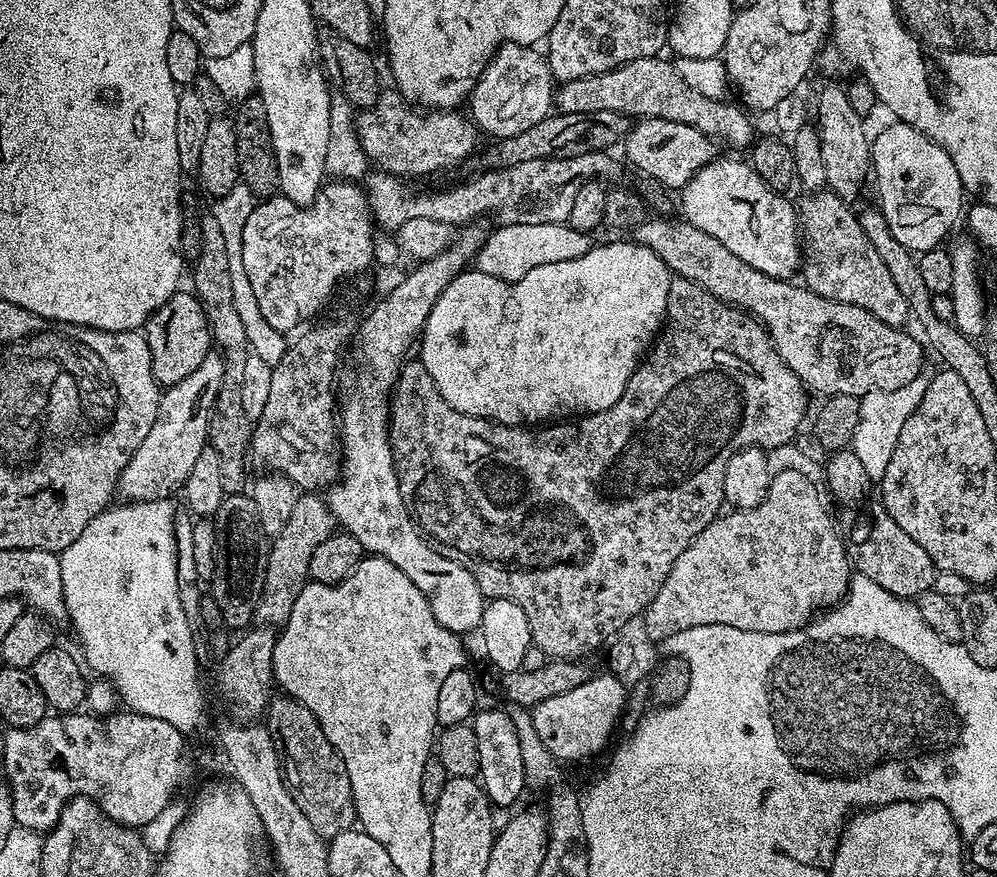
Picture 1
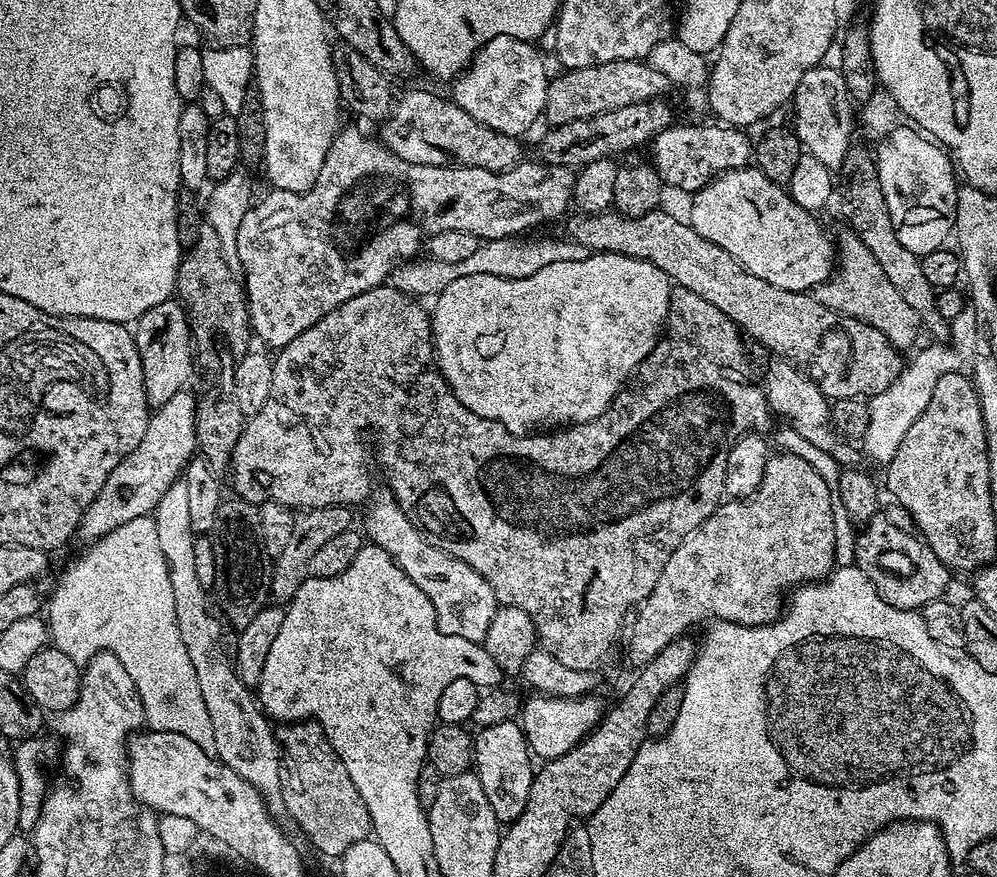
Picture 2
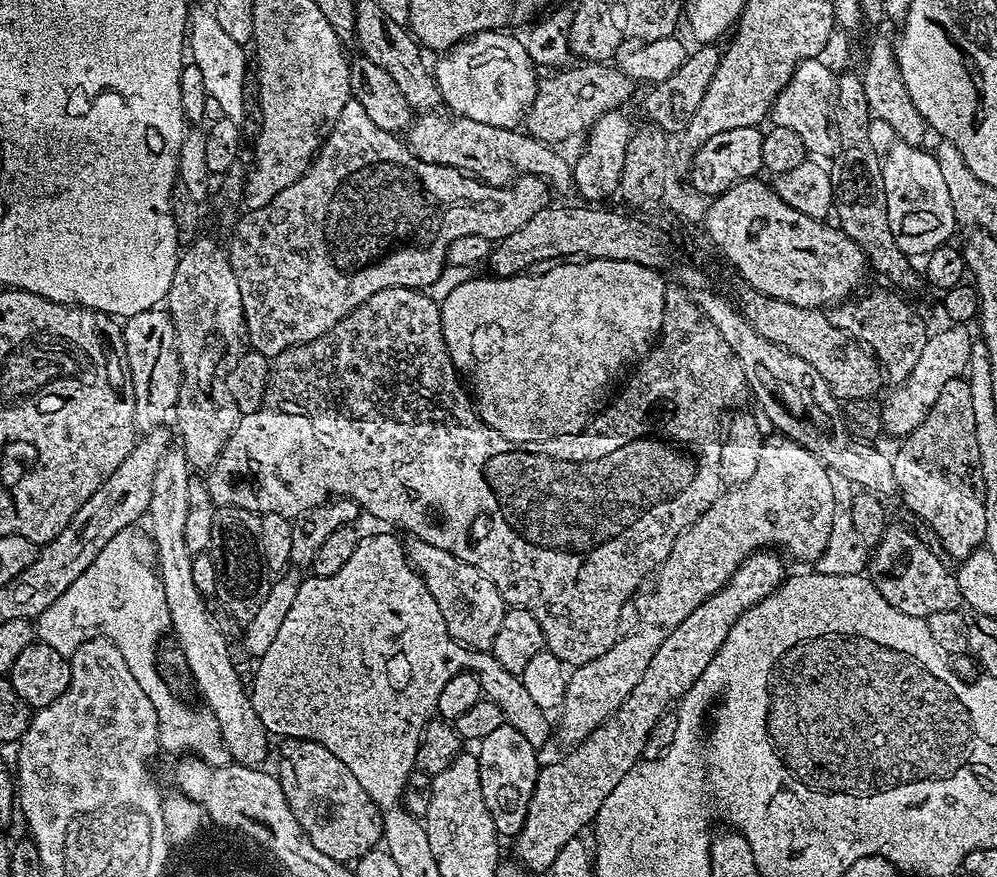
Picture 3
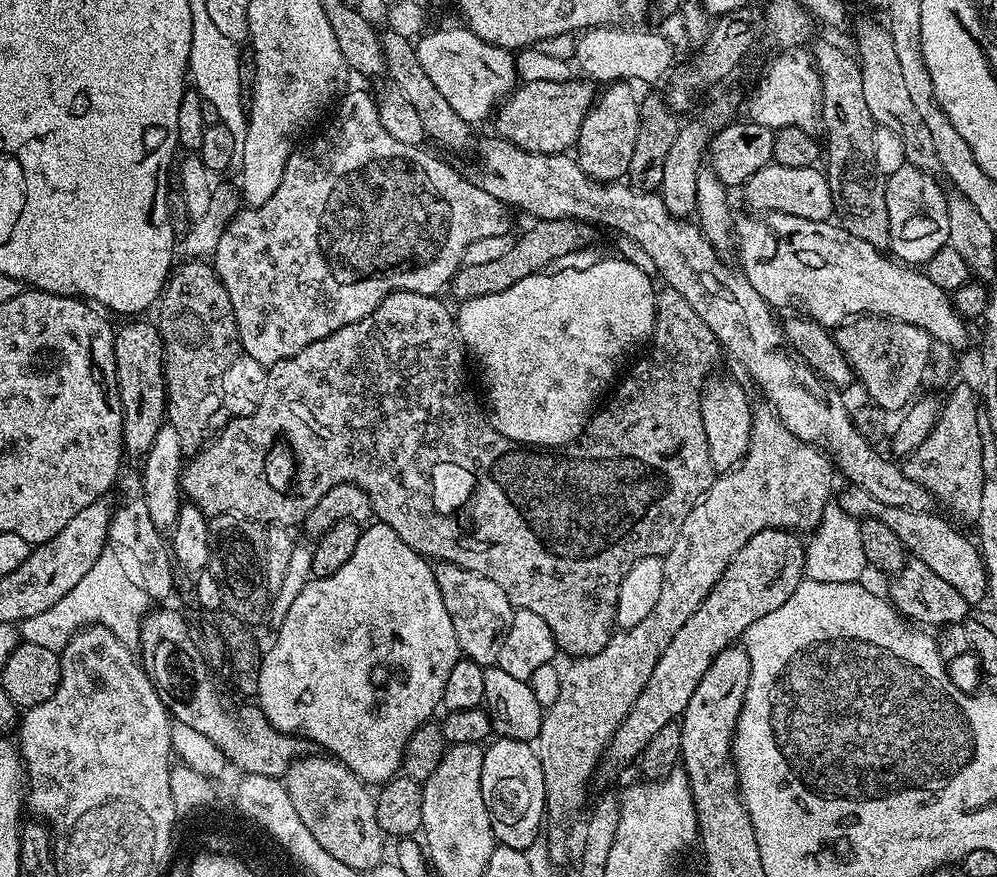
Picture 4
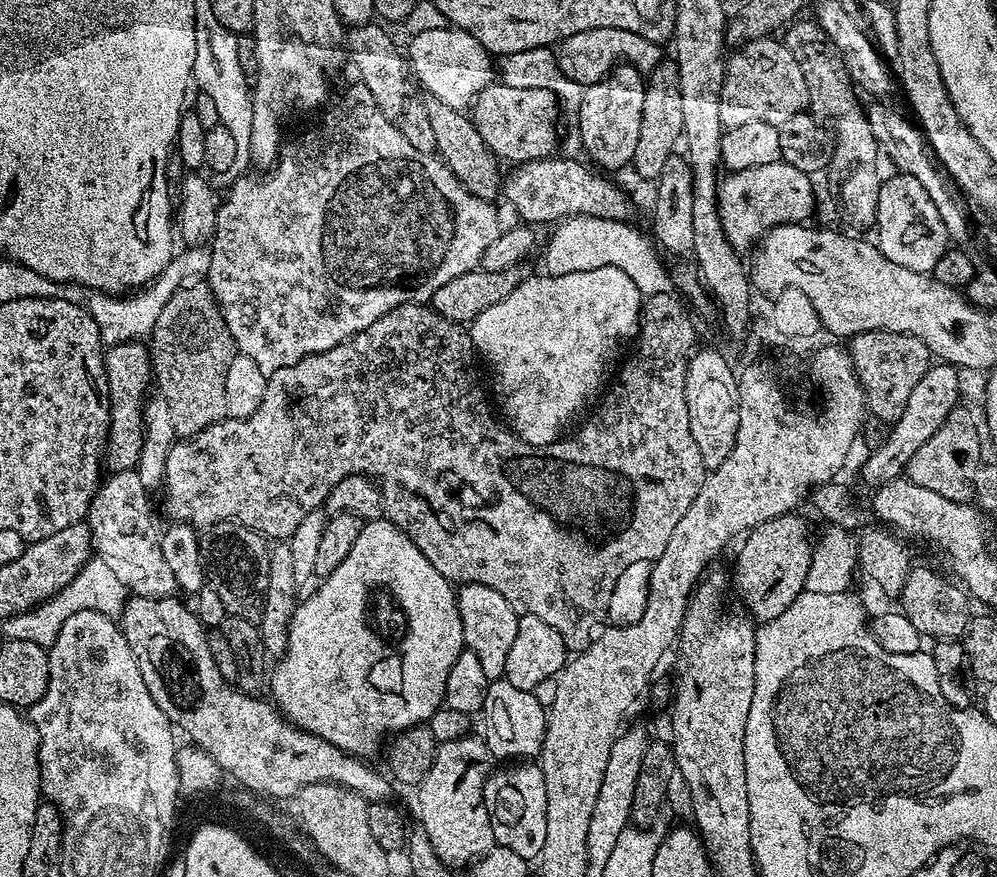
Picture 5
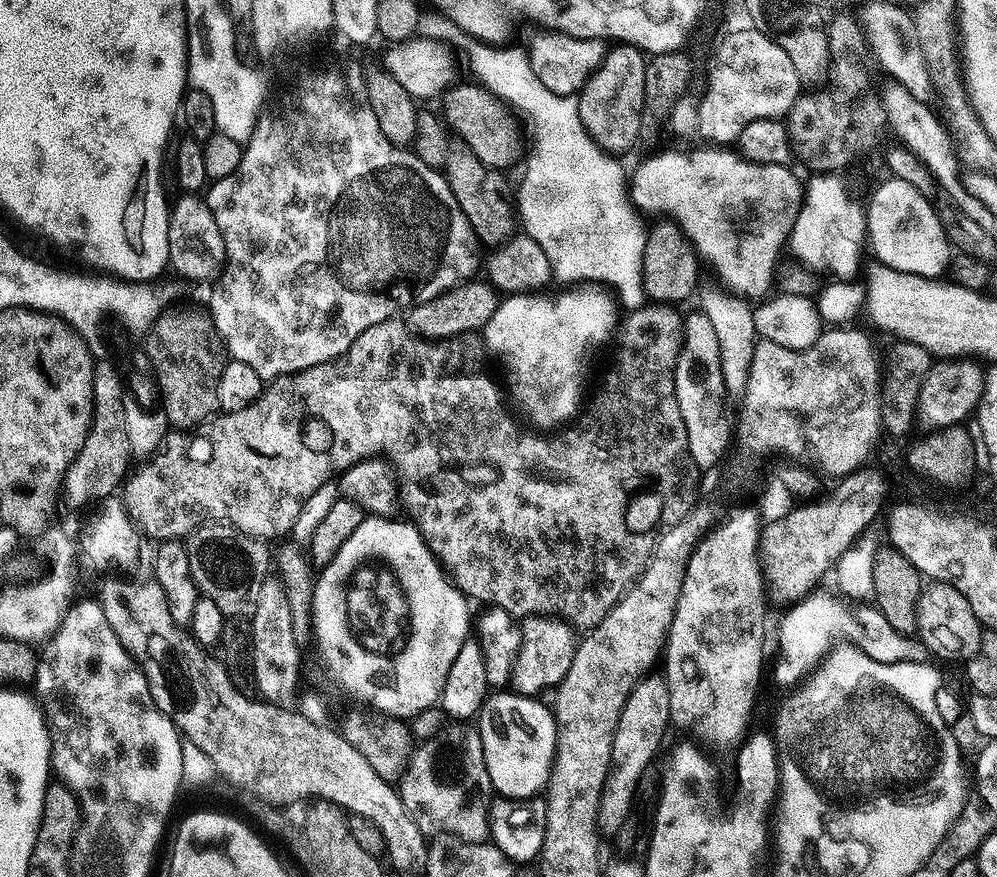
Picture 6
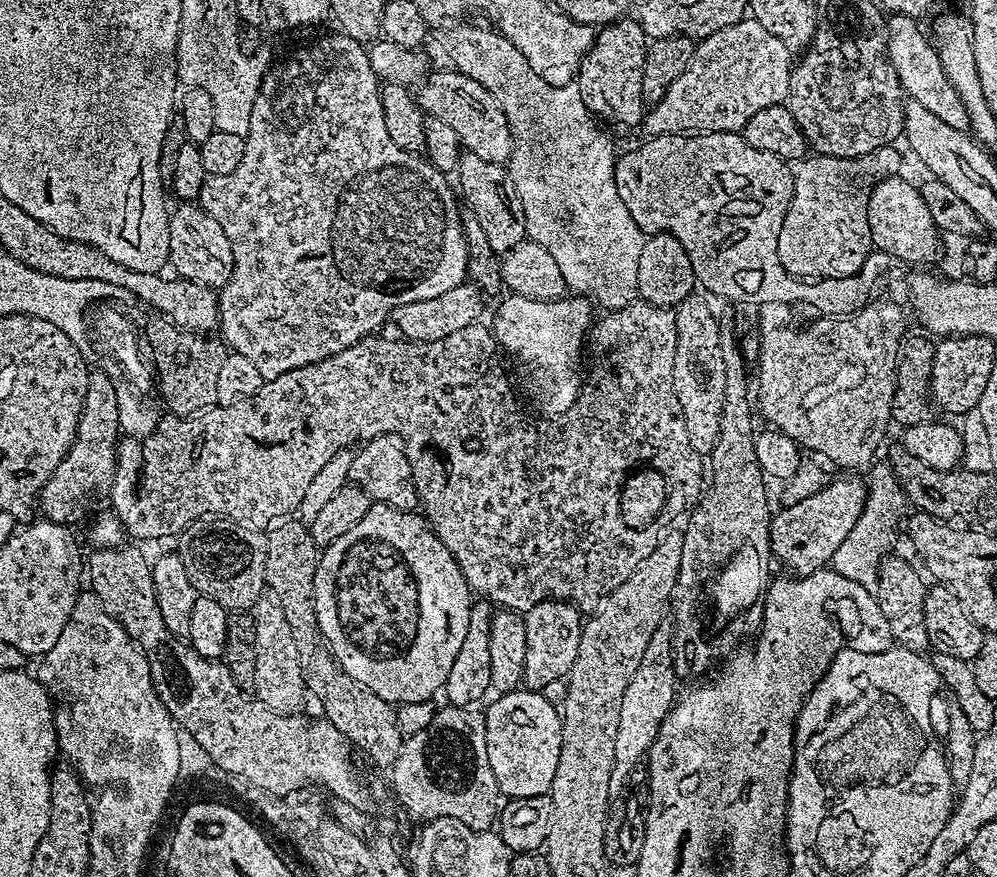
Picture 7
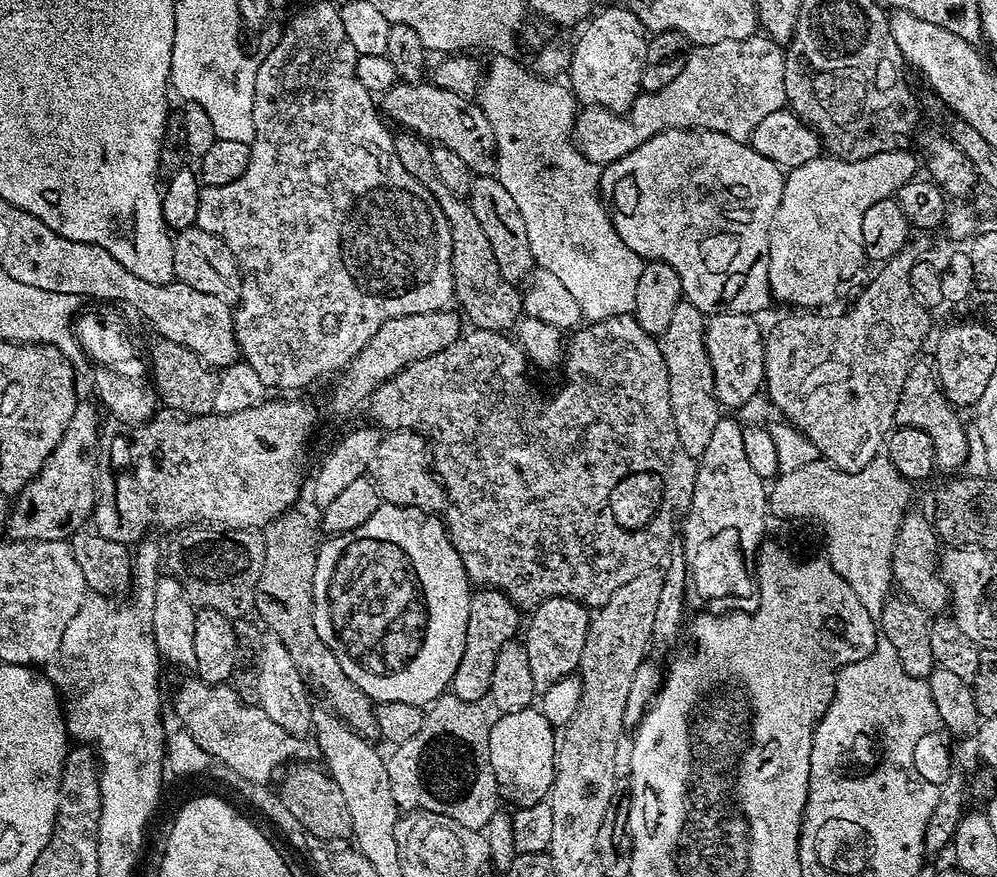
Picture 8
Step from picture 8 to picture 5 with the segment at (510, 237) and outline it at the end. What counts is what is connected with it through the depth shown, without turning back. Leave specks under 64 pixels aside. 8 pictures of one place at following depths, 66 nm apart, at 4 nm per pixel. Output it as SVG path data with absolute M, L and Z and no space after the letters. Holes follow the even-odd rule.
M428 96L425 101L423 119L426 127L434 133L439 159L454 173L458 182L462 182L467 192L489 202L495 201L495 196L499 197L502 192L501 165L486 146L486 142L482 142L482 136L478 134L471 115L465 114L461 109L446 106L433 96Z

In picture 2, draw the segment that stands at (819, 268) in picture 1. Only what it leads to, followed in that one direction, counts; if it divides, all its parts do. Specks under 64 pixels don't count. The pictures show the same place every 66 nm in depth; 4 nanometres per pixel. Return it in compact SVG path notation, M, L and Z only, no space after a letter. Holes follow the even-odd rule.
M844 230L840 240L838 236L838 263L832 277L814 289L816 301L825 304L830 310L858 318L874 330L882 330L892 345L907 350L916 339L922 336L922 325L914 306L910 306L898 294L898 289L886 278L882 266L874 259L874 254L866 250L866 242L858 238L851 230Z

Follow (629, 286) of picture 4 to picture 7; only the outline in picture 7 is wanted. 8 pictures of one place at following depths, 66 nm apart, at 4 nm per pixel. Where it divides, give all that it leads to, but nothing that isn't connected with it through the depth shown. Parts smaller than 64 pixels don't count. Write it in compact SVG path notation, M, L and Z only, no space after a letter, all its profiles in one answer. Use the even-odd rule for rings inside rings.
M511 294L505 297L500 304L500 309L496 312L496 324L494 323L496 343L505 353L508 351L520 363L520 384L524 387L529 402L540 411L539 415L544 418L558 418L566 414L574 405L581 389L580 355L583 352L585 355L586 337L594 324L591 308L593 305L584 298L531 300Z

